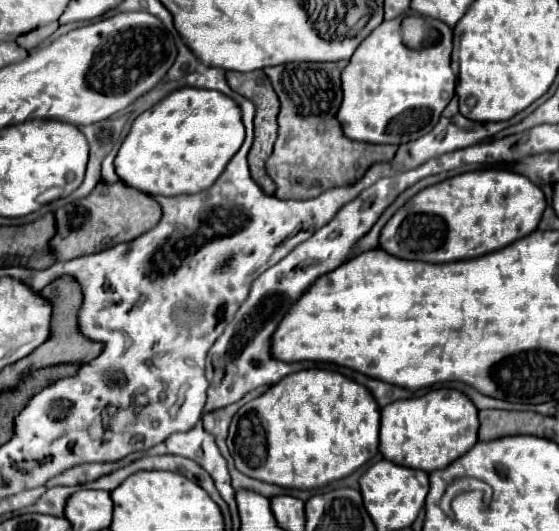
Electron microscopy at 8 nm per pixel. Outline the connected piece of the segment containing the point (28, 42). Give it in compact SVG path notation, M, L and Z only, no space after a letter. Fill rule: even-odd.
M58 21L48 23L48 25L42 25L42 27L38 27L38 29L34 29L34 31L26 33L26 35L22 35L22 37L18 37L18 39L16 39L16 43L18 43L20 47L24 47L26 51L30 51L30 49L38 47L44 39L48 39L56 29L58 29Z

